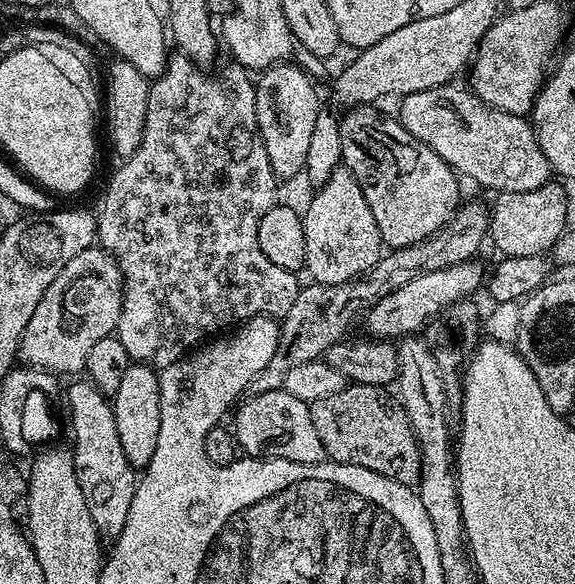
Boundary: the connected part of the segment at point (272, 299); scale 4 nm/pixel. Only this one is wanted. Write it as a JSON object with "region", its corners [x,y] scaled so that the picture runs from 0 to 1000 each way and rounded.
{"region":[[[296,92],[294,106],[287,111],[287,123],[271,130],[259,144],[256,207],[249,207],[249,241],[242,241],[242,255],[235,255],[235,262],[221,267],[212,277],[217,281],[191,303],[190,315],[183,320],[183,336],[176,341],[176,363],[170,360],[165,368],[167,414],[177,430],[195,437],[207,454],[217,483],[217,500],[210,510],[210,534],[200,572],[207,584],[214,584],[214,598],[221,598],[230,620],[254,622],[268,632],[297,625],[317,608],[337,599],[351,584],[407,557],[417,557],[428,546],[445,546],[449,539],[464,539],[470,546],[490,548],[511,521],[513,509],[520,507],[527,490],[525,479],[517,479],[518,473],[511,466],[485,461],[485,454],[473,450],[457,435],[457,426],[450,426],[450,378],[457,378],[457,365],[464,365],[464,358],[483,353],[485,308],[482,298],[471,289],[471,276],[464,269],[457,235],[447,226],[447,195],[443,193],[447,152],[442,137],[435,123],[410,104],[398,104],[398,110],[379,128],[362,128],[357,122],[362,120],[334,108],[323,94]]]}

